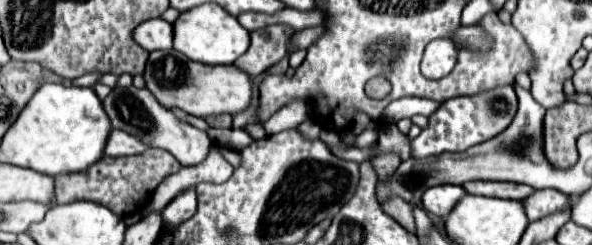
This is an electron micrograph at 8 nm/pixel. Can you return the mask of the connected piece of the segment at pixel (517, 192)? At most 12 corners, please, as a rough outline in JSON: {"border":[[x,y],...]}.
{"border":[[465,182],[469,194],[525,200],[535,188],[513,182]]}

